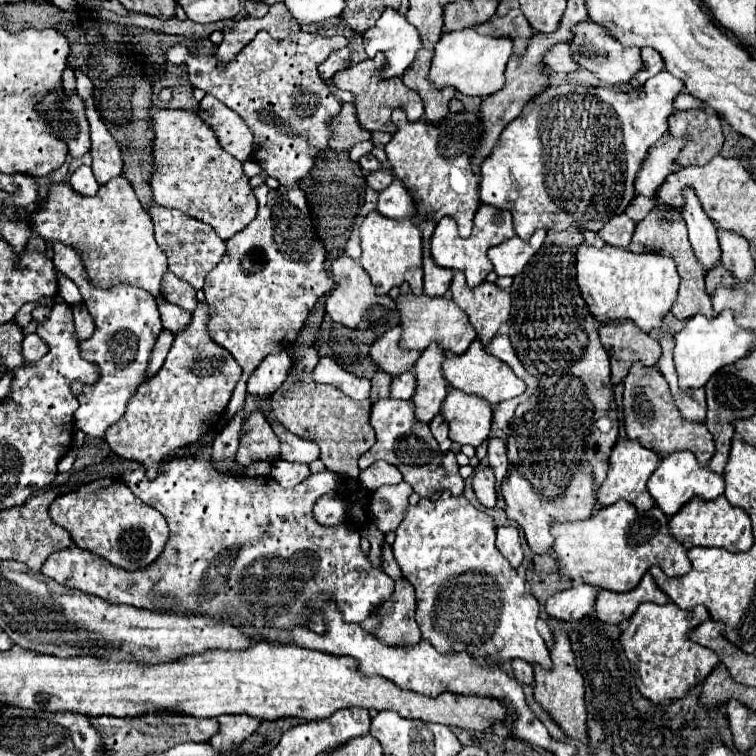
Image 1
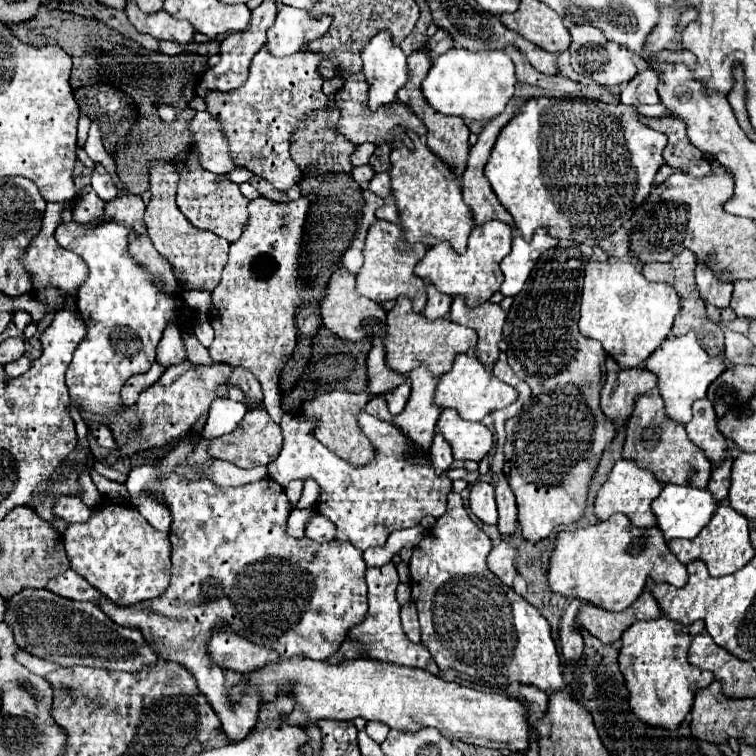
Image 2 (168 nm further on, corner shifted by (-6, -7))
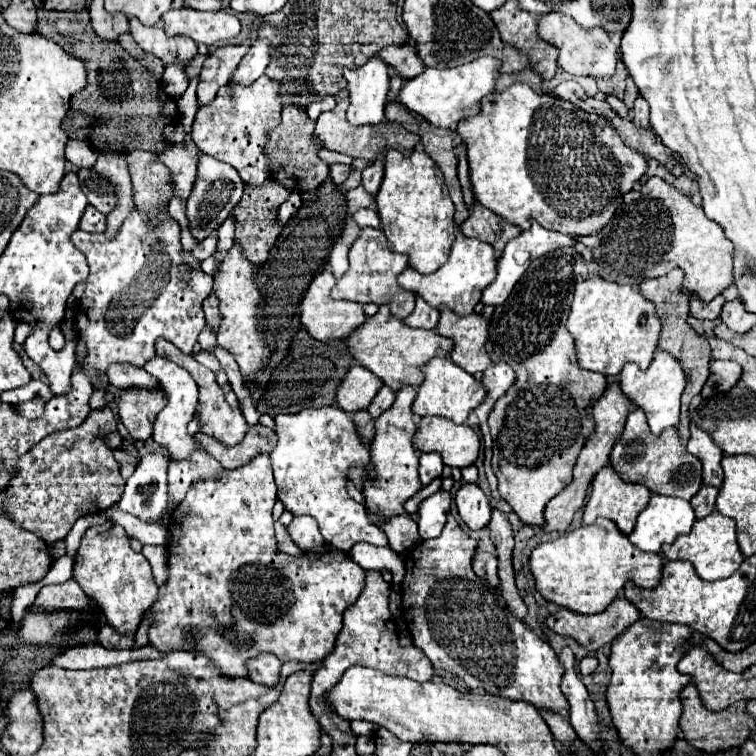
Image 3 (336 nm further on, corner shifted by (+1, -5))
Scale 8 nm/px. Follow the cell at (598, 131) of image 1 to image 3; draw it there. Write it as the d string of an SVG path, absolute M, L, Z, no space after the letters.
M515 83L501 93L485 97L481 113L461 121L457 133L467 147L469 177L477 201L523 231L527 231L531 219L535 219L545 229L573 237L595 235L621 207L621 197L647 173L647 157L629 147L605 117L587 113L555 95L539 95L525 83Z

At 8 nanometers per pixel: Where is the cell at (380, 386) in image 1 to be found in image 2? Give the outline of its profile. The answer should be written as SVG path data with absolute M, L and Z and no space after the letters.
M378 395L378 397L372 397L368 403L366 403L366 411L370 415L376 415L378 419L384 419L384 421L390 421L392 415L388 413L388 407L386 407L386 401L384 401L384 395Z

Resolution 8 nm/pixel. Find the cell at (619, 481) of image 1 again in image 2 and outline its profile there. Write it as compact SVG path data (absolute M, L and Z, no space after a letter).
M620 459L612 467L608 481L600 487L600 491L596 495L594 515L600 521L606 521L614 513L624 513L630 519L630 523L636 527L652 527L652 525L656 525L656 517L650 511L650 503L652 503L652 499L656 499L656 495L660 495L660 491L662 491L662 485L656 481L656 477L650 471L640 469L634 461Z

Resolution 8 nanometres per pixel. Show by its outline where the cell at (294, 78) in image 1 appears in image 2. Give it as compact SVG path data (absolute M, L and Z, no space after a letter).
M260 49L252 59L248 81L242 87L230 93L214 91L206 97L206 111L222 123L232 161L280 191L296 185L302 175L290 157L292 131L296 131L296 125L308 111L328 107L328 97L322 93L322 77L318 73L322 59L324 55L310 51L274 57L266 49Z

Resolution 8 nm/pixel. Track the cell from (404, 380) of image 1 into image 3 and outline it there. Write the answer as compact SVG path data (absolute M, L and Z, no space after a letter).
M383 385L379 389L379 393L375 395L375 399L371 401L371 405L367 407L367 411L377 419L385 409L389 409L393 405L393 401L395 401L395 393L387 385Z

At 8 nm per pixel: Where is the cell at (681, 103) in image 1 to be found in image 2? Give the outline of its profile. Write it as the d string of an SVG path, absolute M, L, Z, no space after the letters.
M658 103L658 105L636 105L636 111L640 115L646 115L646 117L662 117L662 115L666 115L666 109L662 107L662 103Z

